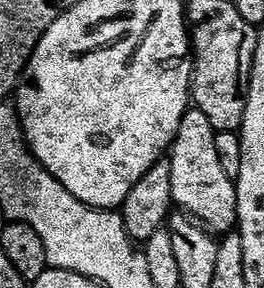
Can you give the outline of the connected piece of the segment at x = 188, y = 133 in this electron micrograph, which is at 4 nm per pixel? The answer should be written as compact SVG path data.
M193 106L187 108L184 118L168 149L172 201L181 211L194 217L211 234L225 234L235 227L238 219L234 181L224 174L220 157L216 155L216 138L212 122Z

